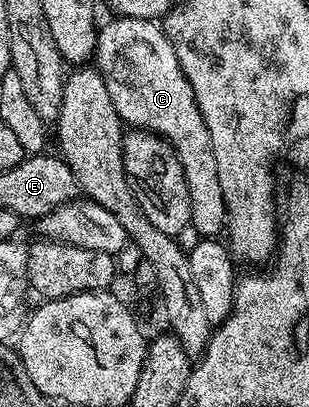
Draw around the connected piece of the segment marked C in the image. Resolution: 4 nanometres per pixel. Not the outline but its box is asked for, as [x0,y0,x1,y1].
[95,16,228,239]

